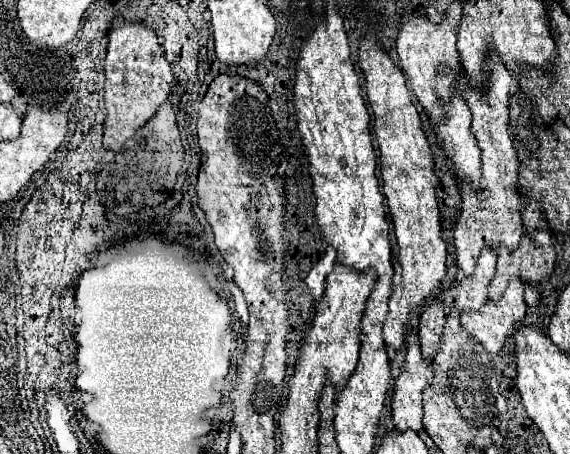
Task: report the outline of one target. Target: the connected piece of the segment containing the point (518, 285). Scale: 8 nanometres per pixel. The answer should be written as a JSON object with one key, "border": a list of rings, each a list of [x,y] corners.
{"border":[[[512,278],[498,306],[487,302],[478,312],[462,312],[461,316],[464,330],[496,358],[508,336],[516,332],[516,326],[526,318],[524,284],[518,278]]]}

